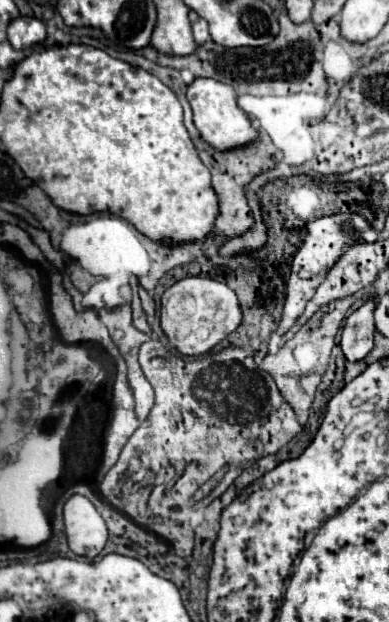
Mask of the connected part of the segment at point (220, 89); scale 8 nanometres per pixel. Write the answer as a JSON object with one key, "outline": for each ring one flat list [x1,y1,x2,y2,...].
{"outline":[[197,78,187,88,187,100,189,100,191,108,193,108,195,126,201,132,203,140,211,148,217,148,219,152,227,152,229,148,243,148,243,146,247,146,251,142,257,142,259,132,253,128,247,114,239,108,237,94,235,94,233,86,217,82,213,78]]}

